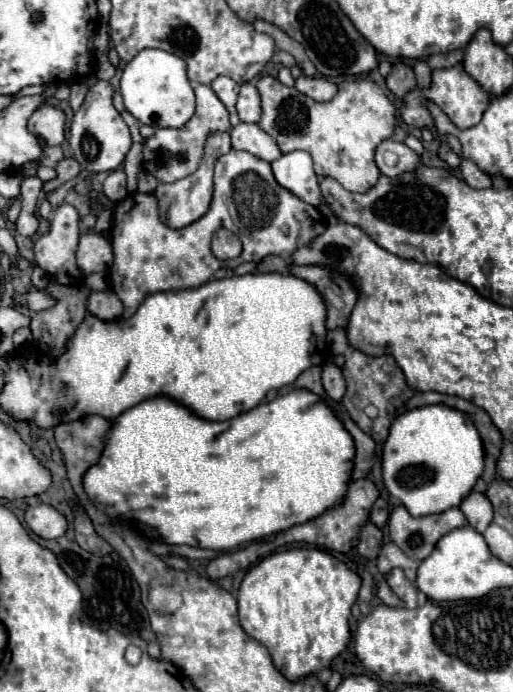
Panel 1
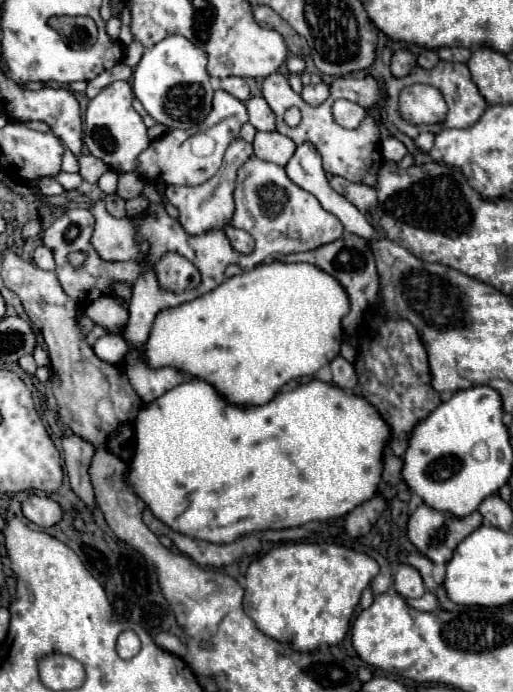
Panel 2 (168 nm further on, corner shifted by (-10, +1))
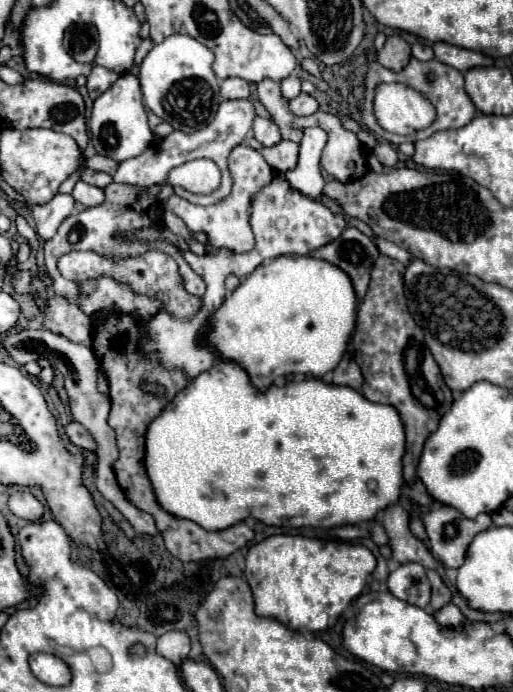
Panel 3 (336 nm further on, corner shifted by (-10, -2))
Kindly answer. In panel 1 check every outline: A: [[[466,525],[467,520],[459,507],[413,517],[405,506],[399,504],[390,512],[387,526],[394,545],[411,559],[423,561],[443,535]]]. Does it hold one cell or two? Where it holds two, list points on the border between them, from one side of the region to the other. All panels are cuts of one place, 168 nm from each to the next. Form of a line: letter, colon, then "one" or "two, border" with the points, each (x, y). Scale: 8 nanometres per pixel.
A: one

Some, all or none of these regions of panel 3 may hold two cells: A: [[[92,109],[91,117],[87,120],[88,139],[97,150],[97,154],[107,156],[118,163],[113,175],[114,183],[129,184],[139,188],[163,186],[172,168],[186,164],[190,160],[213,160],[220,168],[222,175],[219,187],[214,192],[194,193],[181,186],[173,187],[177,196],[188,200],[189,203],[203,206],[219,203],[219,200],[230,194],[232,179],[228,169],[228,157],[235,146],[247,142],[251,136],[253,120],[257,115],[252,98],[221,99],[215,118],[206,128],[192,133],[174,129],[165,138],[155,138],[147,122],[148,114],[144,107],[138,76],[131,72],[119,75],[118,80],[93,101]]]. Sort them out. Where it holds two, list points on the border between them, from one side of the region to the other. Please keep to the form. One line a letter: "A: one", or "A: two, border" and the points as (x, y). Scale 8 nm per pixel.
A: two, border (155, 138), (145, 151), (118, 163)

